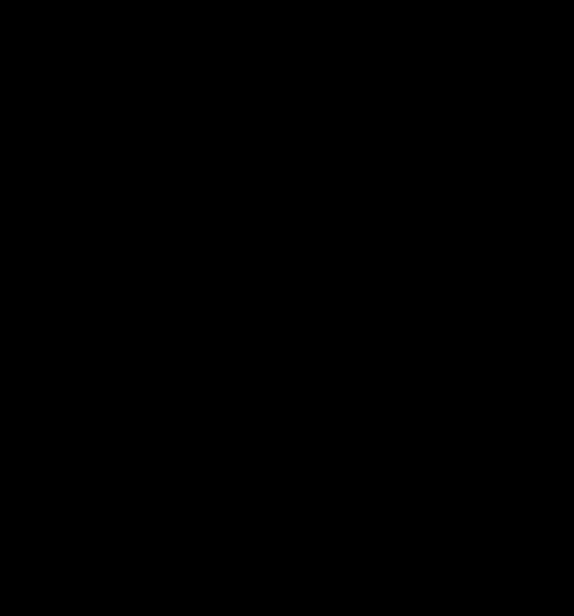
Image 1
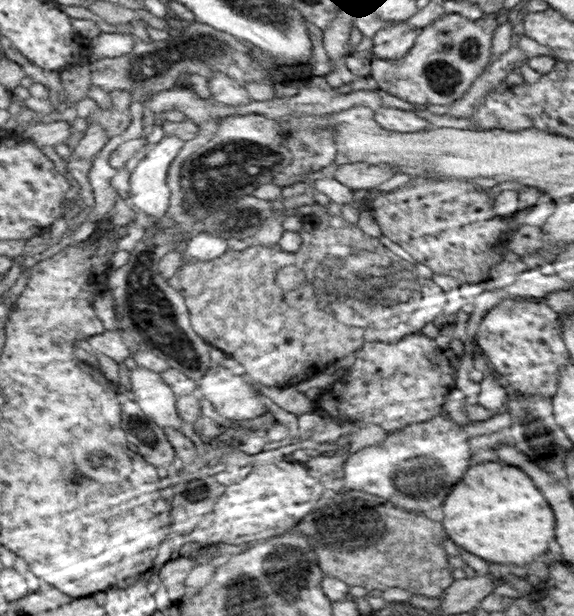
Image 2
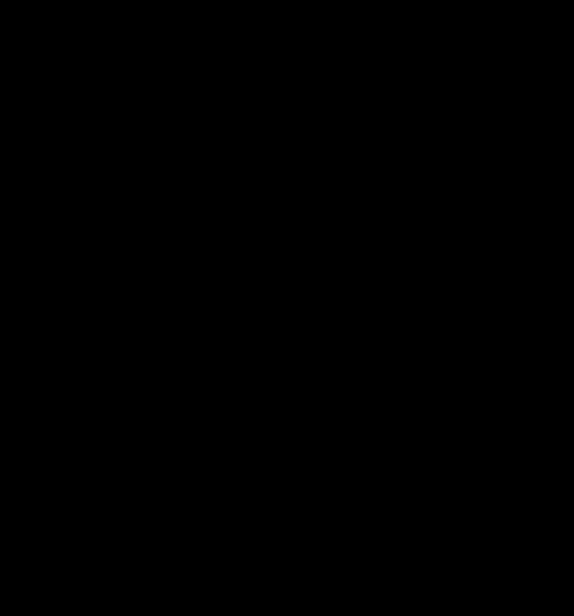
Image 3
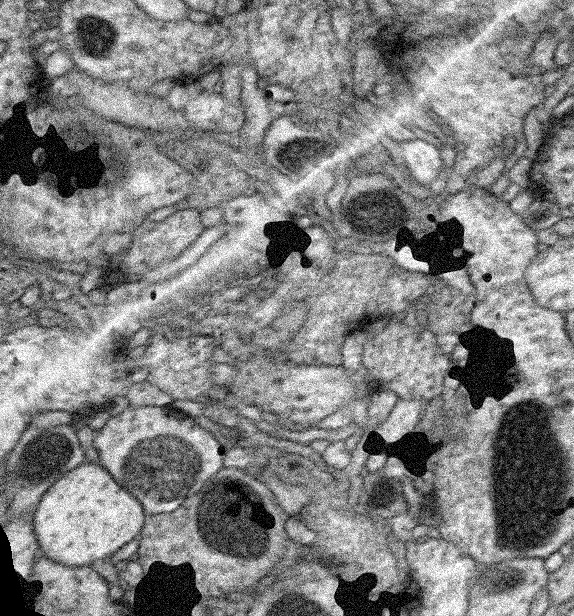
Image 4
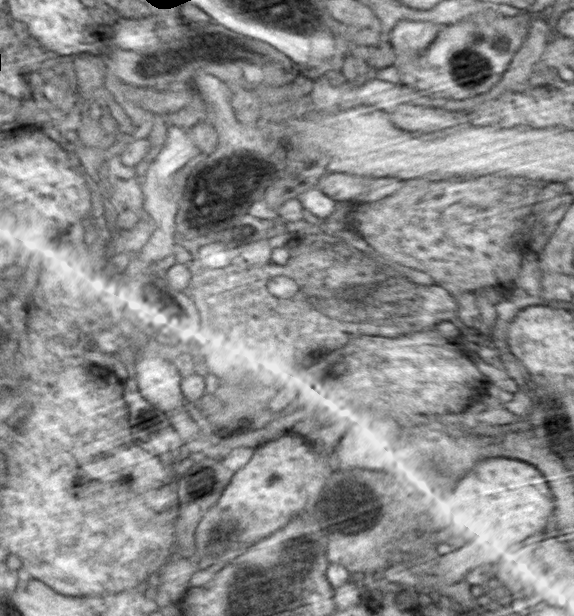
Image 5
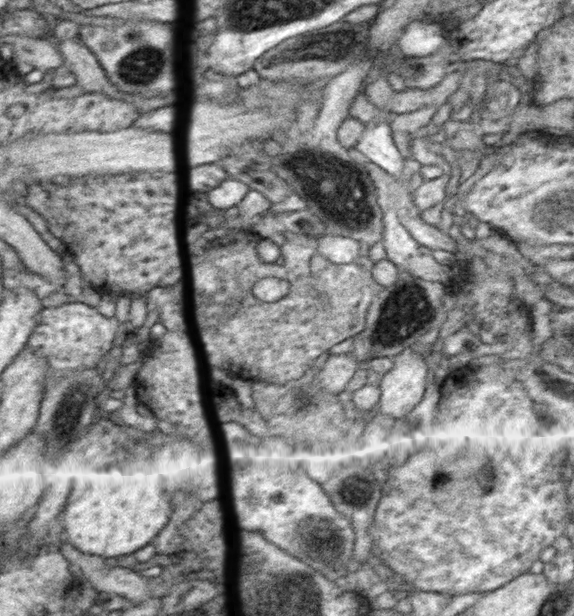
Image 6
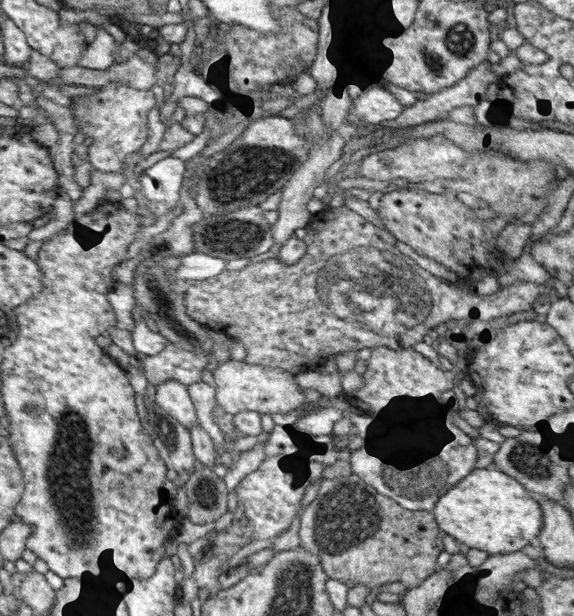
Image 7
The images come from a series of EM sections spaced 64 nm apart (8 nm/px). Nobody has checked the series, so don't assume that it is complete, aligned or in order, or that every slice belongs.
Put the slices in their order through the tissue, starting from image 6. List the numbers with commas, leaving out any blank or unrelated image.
6, 5, 2, 7, 4

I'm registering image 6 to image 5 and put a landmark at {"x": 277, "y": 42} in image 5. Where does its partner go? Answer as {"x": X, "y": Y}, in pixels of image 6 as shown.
{"x": 277, "y": 37}

